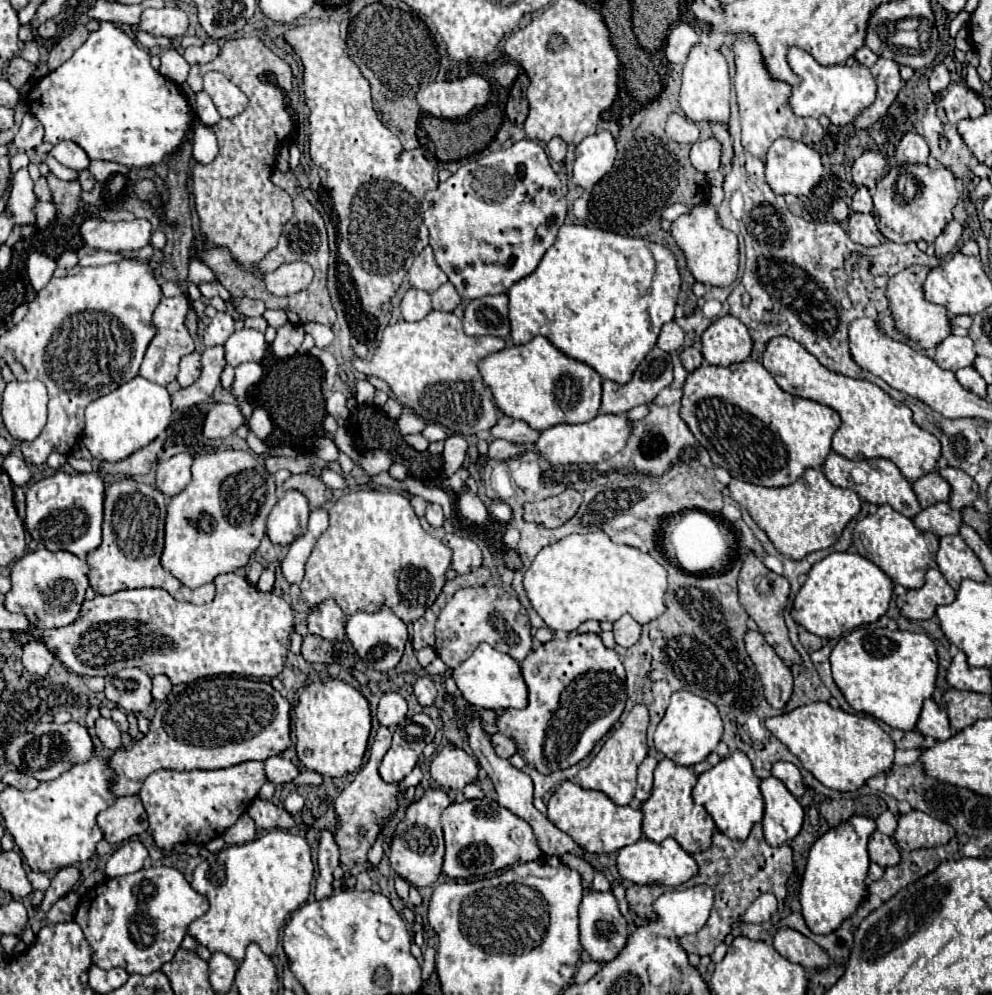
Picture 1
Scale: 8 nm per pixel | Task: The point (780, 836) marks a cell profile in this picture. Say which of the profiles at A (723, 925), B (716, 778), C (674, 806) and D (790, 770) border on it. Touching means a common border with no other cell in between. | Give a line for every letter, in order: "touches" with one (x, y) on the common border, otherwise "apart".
A: touches (767, 841)
B: touches (762, 799)
C: apart
D: touches (785, 786)

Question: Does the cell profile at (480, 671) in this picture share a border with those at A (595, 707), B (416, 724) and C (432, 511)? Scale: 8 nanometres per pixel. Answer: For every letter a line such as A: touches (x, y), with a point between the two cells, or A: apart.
A: touches (526, 691)
B: apart
C: apart

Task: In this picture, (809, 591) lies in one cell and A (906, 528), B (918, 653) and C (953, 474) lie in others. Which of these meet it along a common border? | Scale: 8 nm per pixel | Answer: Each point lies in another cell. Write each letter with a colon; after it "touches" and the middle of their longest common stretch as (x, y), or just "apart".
A: touches (874, 564)
B: touches (856, 627)
C: apart

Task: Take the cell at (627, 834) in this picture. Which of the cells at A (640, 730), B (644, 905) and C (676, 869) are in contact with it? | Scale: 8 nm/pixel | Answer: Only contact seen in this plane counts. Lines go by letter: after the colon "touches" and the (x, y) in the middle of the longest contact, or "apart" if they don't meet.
A: touches (599, 791)
B: apart
C: touches (629, 843)

